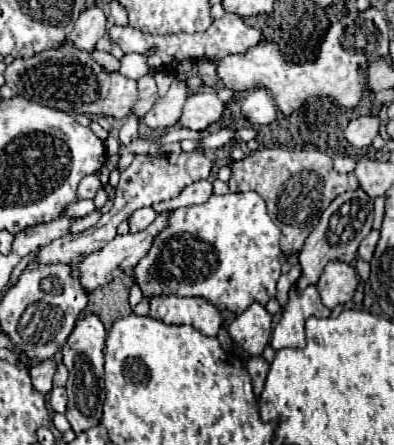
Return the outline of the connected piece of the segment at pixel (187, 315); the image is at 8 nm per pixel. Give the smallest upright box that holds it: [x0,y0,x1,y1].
[150,296,222,336]

